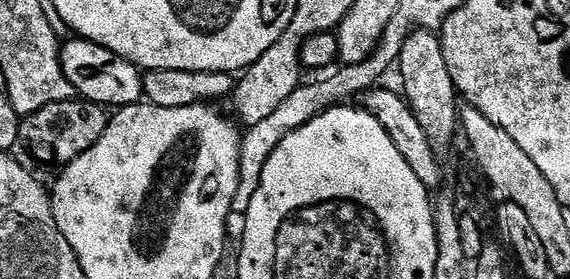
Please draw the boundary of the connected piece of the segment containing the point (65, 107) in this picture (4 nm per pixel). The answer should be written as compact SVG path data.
M75 96L63 102L53 102L36 112L25 115L20 121L18 141L38 162L59 162L65 164L76 160L100 136L104 136L108 114L97 102L87 102Z

